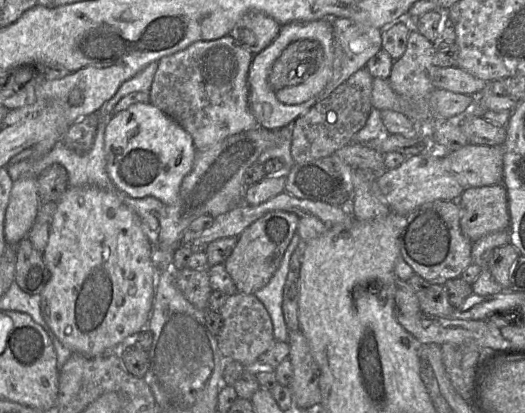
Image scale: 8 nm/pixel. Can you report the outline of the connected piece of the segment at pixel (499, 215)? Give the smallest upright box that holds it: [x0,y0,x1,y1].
[458,182,509,242]

